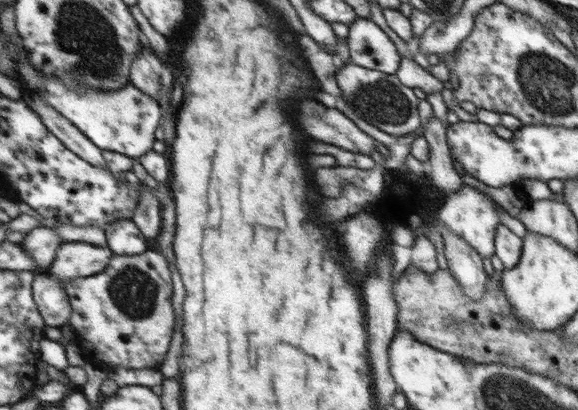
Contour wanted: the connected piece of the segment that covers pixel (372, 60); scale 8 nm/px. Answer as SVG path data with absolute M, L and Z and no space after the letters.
M358 18L348 26L345 41L351 63L388 75L397 74L402 57L393 41L369 18Z

